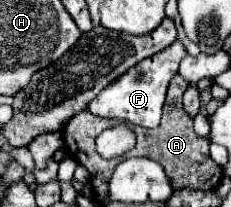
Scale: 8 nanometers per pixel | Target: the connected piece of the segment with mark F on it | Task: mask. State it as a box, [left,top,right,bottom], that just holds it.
[88,40,186,128]

